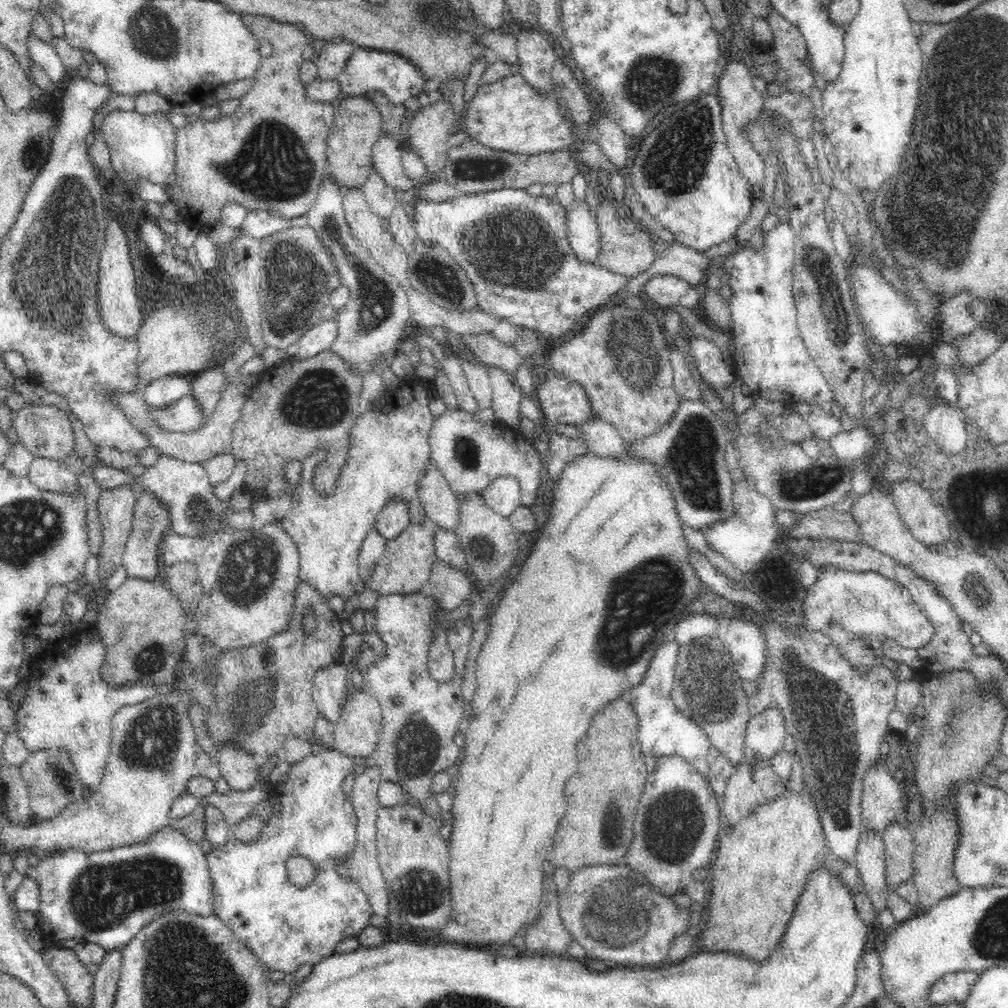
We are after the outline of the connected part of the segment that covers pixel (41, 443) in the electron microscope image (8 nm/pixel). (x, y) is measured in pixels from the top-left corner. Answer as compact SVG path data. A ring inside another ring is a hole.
M24 404L16 409L13 426L18 441L34 455L44 459L66 461L75 452L75 435L67 411L49 404Z

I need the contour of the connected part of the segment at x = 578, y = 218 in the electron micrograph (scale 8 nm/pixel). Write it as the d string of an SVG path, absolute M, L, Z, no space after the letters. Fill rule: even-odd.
M574 201L567 214L567 235L572 253L584 264L598 264L601 252L600 231L596 217L585 202Z

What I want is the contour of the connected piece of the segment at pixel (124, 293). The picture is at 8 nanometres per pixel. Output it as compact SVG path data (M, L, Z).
M110 220L107 224L104 247L99 256L98 278L98 307L106 330L124 338L136 335L145 319L142 313L146 307L140 305L138 300L136 272L130 257L128 238L118 220Z

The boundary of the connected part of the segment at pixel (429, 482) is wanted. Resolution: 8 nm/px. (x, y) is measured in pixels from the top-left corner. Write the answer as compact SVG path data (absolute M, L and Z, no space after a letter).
M432 460L420 478L418 496L428 524L455 532L461 522L459 500Z

